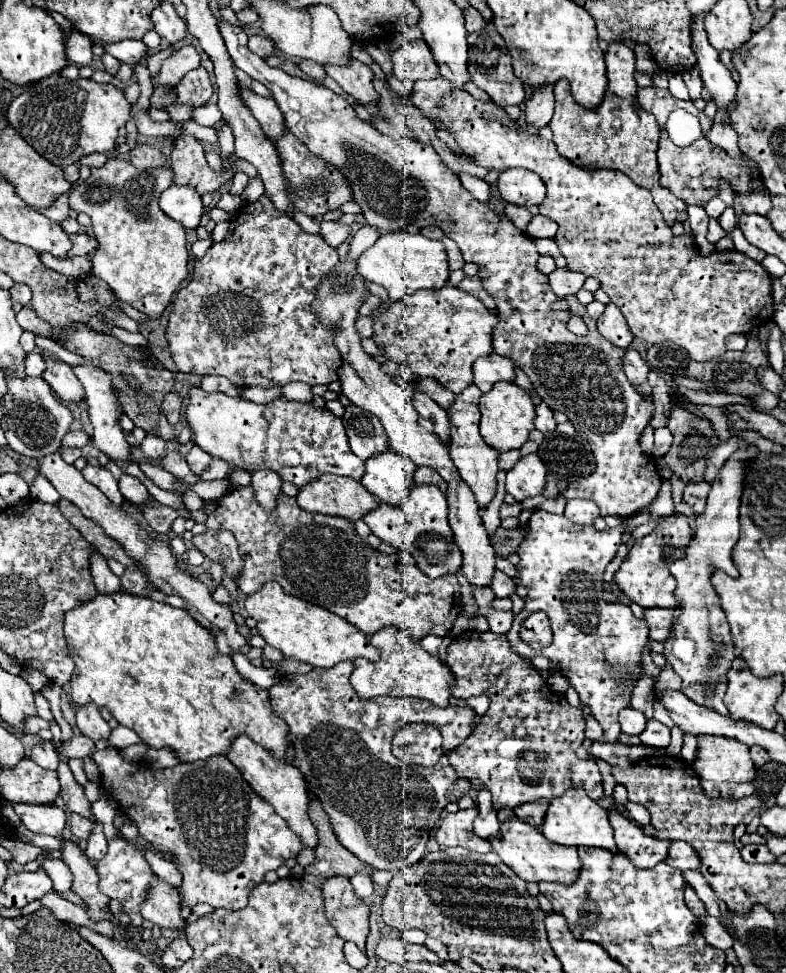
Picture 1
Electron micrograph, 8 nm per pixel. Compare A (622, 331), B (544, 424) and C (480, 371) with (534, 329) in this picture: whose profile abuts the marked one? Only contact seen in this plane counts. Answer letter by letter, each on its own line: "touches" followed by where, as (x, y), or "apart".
A: touches (605, 337)
B: touches (547, 405)
C: touches (506, 357)

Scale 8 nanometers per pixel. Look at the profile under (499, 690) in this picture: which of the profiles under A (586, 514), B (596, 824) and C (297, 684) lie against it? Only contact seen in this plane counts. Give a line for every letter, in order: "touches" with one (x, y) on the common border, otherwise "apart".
A: apart
B: touches (576, 787)
C: touches (459, 745)

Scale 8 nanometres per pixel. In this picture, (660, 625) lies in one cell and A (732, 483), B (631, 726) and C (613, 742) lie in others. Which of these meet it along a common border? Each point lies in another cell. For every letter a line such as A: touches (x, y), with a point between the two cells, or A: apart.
A: touches (671, 625)
B: apart
C: touches (648, 627)

